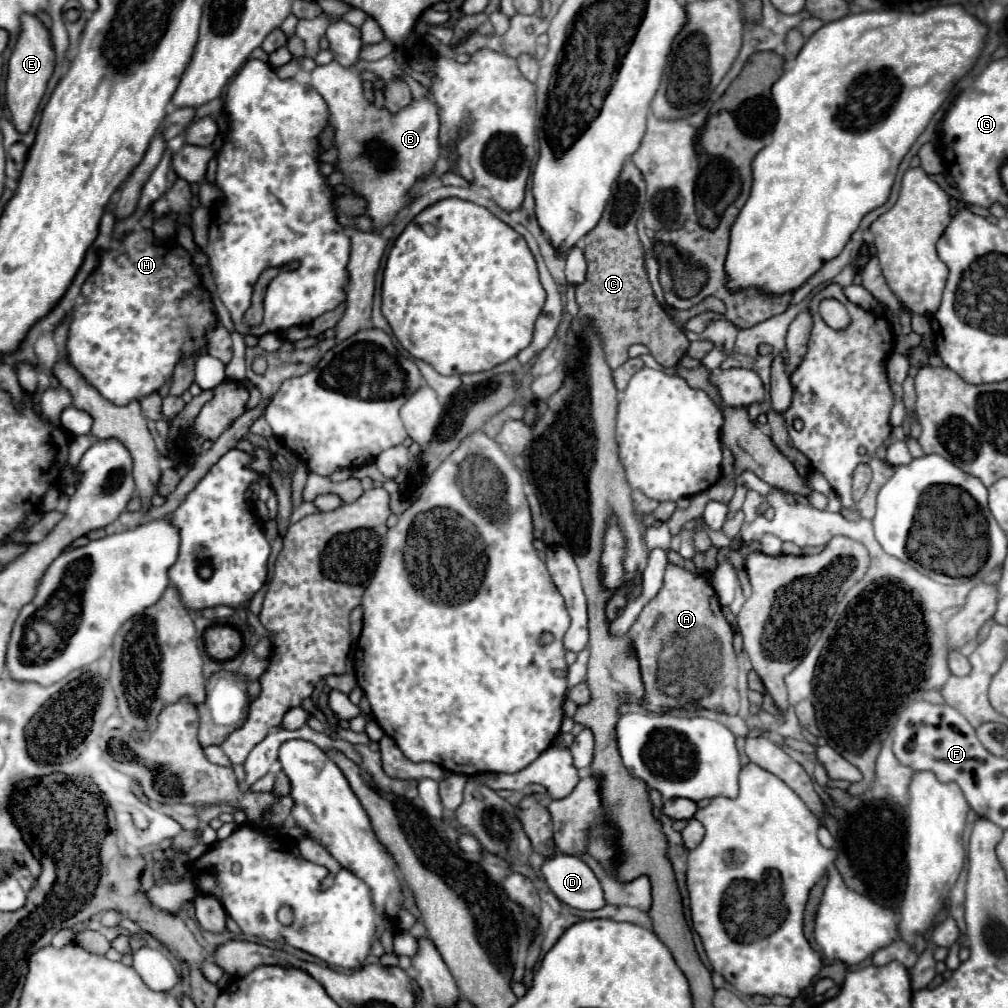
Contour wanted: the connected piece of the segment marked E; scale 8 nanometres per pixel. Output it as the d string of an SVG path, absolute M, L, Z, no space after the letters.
M23 15L21 35L7 65L7 107L11 111L13 125L19 133L27 133L31 129L37 107L45 95L47 81L53 75L53 67L55 67L55 53L53 53L47 29L41 25L37 17Z

